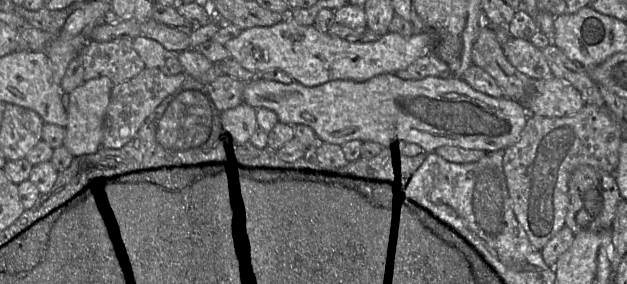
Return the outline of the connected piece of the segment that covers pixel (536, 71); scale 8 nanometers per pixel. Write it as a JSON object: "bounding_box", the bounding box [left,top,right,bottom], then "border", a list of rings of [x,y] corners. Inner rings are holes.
{"bounding_box":[502,37,553,79],"border":[[[510,37],[502,49],[505,57],[519,72],[533,79],[550,79],[553,76],[542,51],[529,40]]]}

